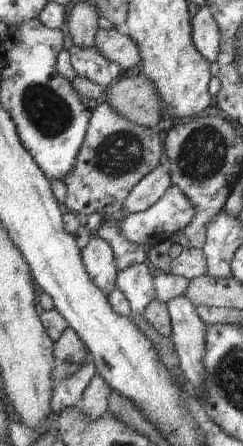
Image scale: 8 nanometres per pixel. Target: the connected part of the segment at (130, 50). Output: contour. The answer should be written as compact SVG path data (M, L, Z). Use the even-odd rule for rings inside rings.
M101 23L94 36L94 46L103 58L120 68L138 71L140 58L136 44L123 30Z

